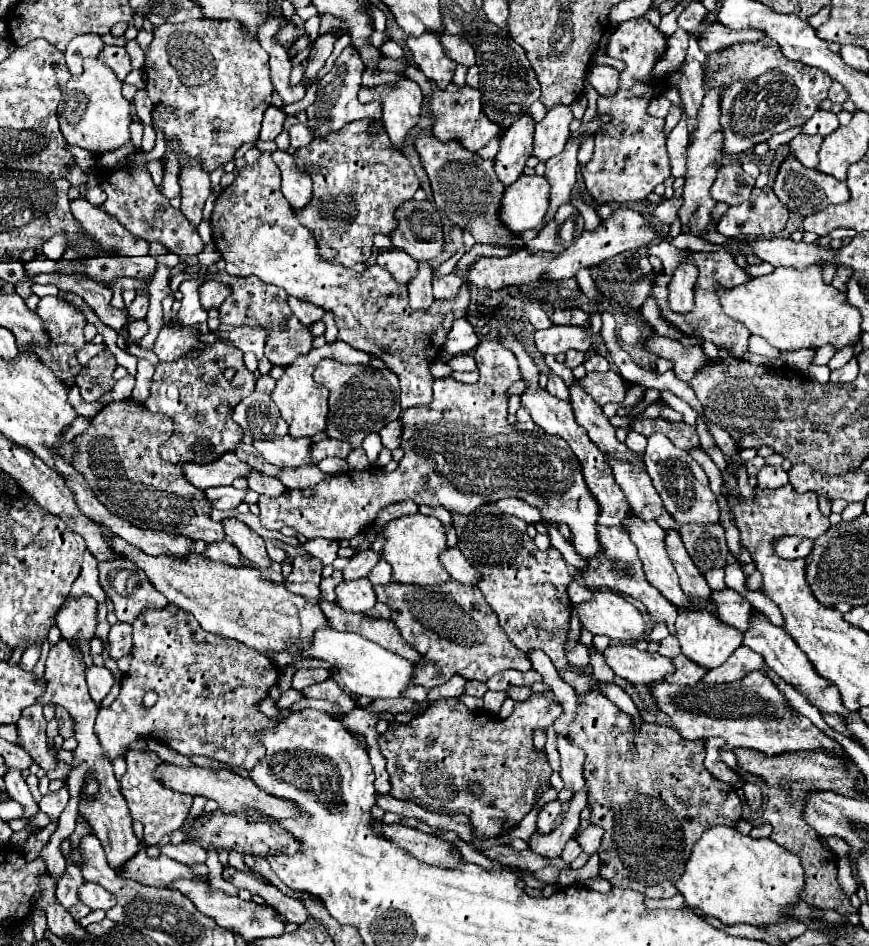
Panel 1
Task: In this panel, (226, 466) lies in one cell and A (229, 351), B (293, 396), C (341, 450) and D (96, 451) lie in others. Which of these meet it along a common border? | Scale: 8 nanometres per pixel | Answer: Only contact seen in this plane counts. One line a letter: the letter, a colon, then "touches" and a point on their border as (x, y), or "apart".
A: touches (206, 462)
B: apart
C: apart
D: touches (188, 480)

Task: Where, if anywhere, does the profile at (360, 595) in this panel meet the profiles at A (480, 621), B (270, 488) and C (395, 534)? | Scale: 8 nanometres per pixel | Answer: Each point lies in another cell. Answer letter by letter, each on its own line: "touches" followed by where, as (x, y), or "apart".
A: touches (375, 593)
B: apart
C: apart

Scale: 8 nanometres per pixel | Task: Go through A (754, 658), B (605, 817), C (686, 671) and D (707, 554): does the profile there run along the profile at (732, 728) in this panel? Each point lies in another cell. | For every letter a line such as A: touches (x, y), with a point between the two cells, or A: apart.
A: touches (733, 681)
B: touches (686, 738)
C: touches (681, 684)
D: apart

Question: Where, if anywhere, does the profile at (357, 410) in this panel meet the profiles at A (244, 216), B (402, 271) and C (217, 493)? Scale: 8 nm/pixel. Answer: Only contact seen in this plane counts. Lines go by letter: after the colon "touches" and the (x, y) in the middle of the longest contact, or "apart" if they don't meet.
A: touches (398, 385)
B: apart
C: apart

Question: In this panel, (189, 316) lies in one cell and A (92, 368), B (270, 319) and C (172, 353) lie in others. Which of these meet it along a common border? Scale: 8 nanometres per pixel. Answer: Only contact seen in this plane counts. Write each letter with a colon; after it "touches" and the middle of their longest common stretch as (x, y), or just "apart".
A: apart
B: touches (210, 272)
C: touches (187, 325)

